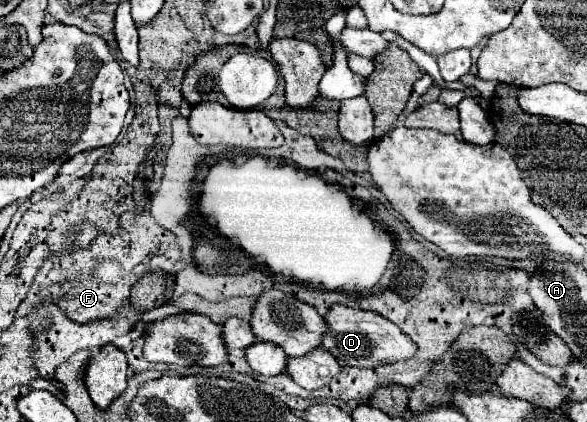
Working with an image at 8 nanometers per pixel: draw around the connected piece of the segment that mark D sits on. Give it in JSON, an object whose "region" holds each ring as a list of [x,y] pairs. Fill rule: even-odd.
{"region":[[[332,305],[324,315],[328,331],[324,333],[322,347],[330,351],[342,365],[352,367],[376,367],[380,363],[394,363],[400,359],[408,359],[416,353],[416,345],[408,335],[404,335],[394,323],[384,319],[378,313],[352,309],[346,305]]]}

